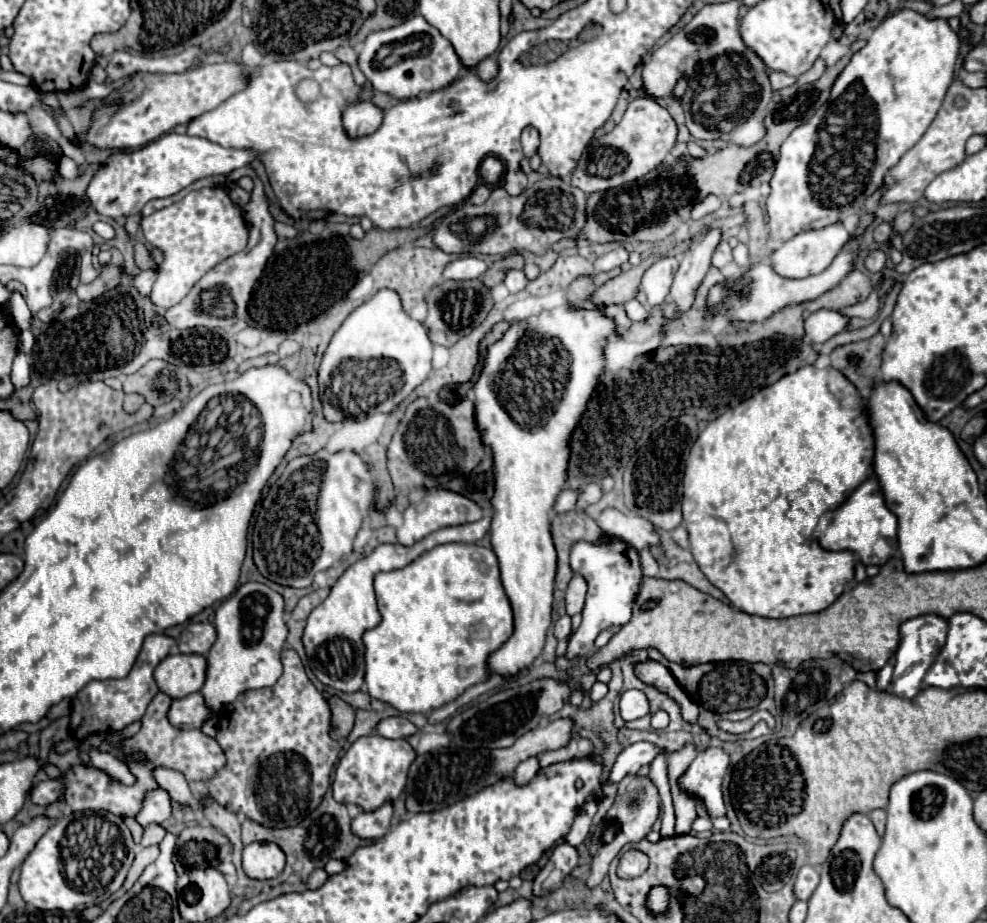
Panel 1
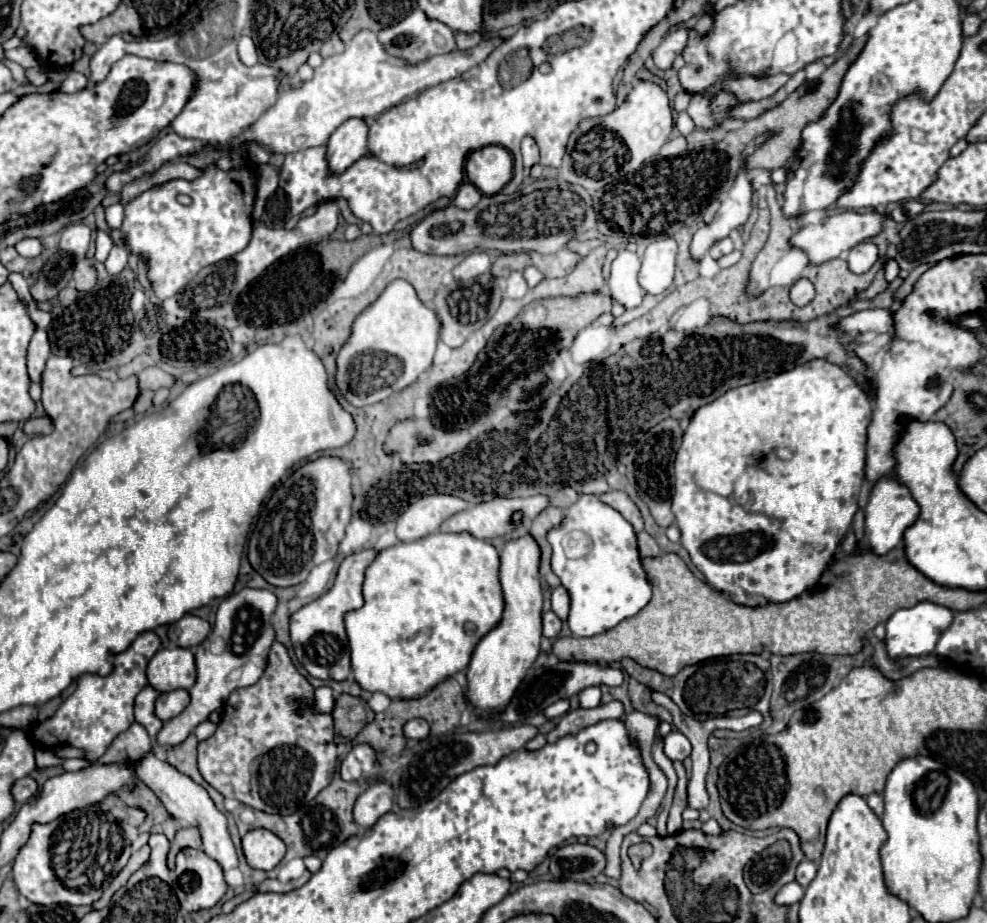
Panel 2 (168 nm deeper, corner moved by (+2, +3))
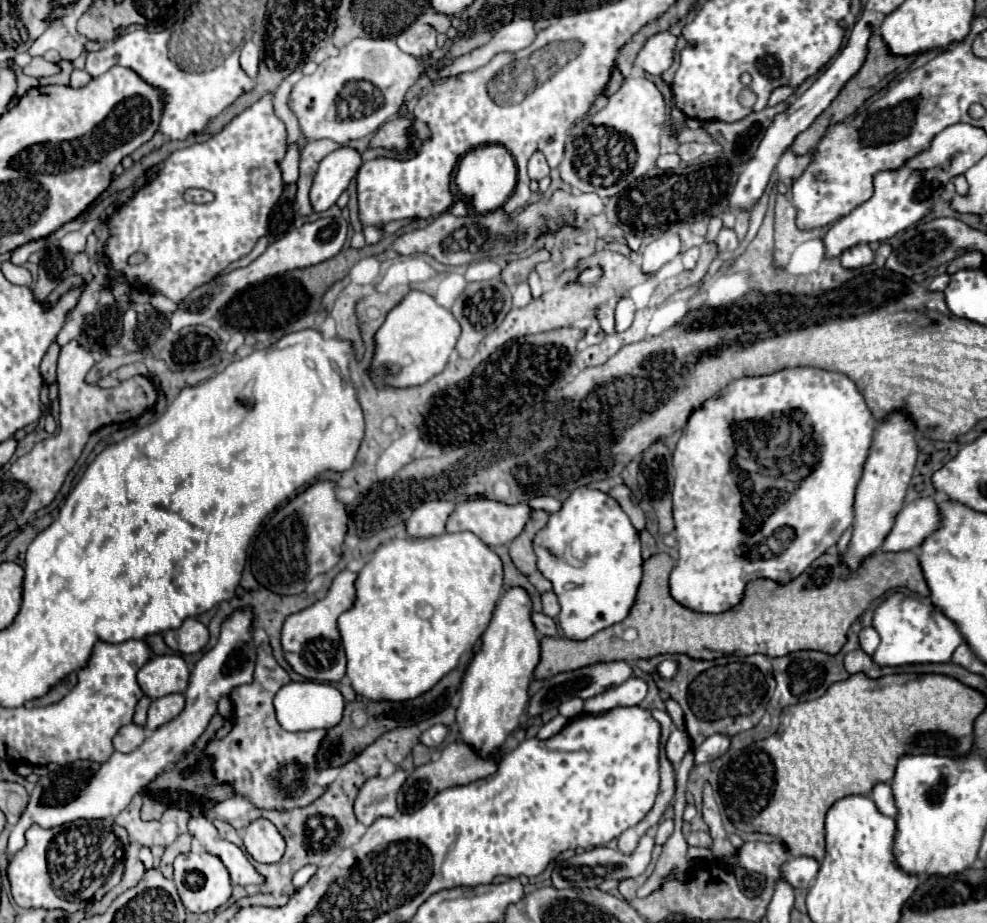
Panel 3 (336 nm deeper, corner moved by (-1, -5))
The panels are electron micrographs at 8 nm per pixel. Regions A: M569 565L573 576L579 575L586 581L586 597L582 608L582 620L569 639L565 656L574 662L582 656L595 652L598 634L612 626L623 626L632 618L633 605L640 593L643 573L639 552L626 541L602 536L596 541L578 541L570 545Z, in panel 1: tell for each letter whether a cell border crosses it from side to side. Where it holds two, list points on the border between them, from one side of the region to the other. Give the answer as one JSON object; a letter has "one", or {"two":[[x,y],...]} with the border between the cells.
{"A":"one"}

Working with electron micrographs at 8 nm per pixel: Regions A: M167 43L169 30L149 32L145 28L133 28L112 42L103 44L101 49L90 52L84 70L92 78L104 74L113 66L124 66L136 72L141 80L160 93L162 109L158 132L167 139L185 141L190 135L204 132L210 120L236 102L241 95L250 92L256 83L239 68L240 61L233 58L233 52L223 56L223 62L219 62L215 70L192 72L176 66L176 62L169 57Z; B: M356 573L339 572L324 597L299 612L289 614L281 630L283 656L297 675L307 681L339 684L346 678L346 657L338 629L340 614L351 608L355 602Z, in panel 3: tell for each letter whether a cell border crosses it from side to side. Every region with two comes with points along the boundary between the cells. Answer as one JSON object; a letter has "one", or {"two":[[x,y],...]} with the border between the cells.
{"A":"one","B":"one"}

